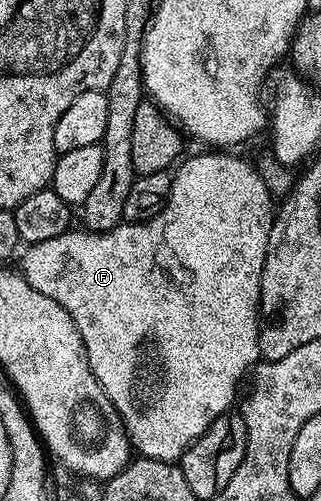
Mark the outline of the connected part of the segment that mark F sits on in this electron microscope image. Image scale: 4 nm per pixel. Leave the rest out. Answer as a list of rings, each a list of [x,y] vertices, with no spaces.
[[[229,151],[205,152],[209,153],[197,153],[189,158],[186,156],[176,166],[178,169],[177,173],[172,174],[173,186],[167,203],[161,208],[159,215],[155,215],[151,220],[122,223],[106,233],[70,231],[55,239],[46,239],[44,243],[28,246],[20,254],[21,276],[27,279],[27,283],[31,283],[31,287],[35,287],[35,291],[47,295],[47,299],[55,299],[55,303],[59,303],[59,307],[63,307],[63,311],[71,315],[85,344],[91,371],[105,392],[106,402],[110,406],[114,405],[112,408],[116,416],[125,426],[130,446],[136,452],[138,449],[141,457],[150,457],[155,461],[180,462],[182,460],[180,457],[188,451],[189,445],[195,444],[212,427],[213,420],[221,416],[224,418],[234,408],[233,396],[237,393],[237,384],[240,383],[241,376],[245,372],[246,376],[261,357],[257,334],[261,308],[261,280],[263,263],[267,255],[267,239],[275,216],[275,197],[266,187],[265,179],[260,172],[256,168],[252,169],[243,158],[232,157],[229,154],[232,152]]]

